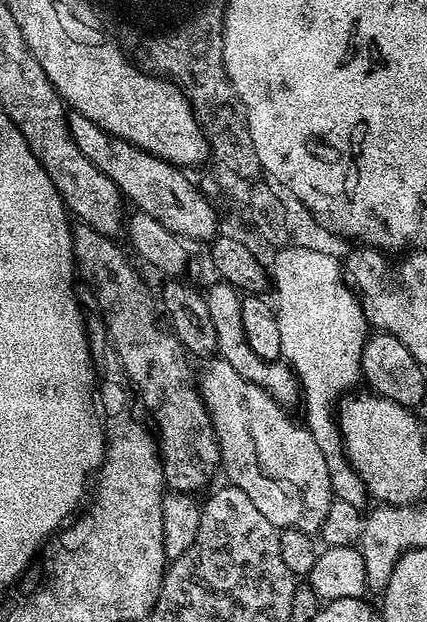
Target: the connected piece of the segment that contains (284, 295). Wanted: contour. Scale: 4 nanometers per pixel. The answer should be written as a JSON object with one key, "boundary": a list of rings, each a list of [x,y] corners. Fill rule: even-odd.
{"boundary":[[[292,244],[276,249],[273,254],[271,266],[269,262],[269,278],[273,286],[275,282],[281,358],[290,366],[295,381],[299,383],[301,407],[307,413],[307,431],[313,440],[317,440],[321,456],[325,456],[332,495],[345,500],[345,504],[366,507],[369,502],[367,486],[347,463],[337,414],[333,409],[342,395],[360,385],[363,376],[361,352],[369,333],[363,306],[351,289],[338,257]]]}

